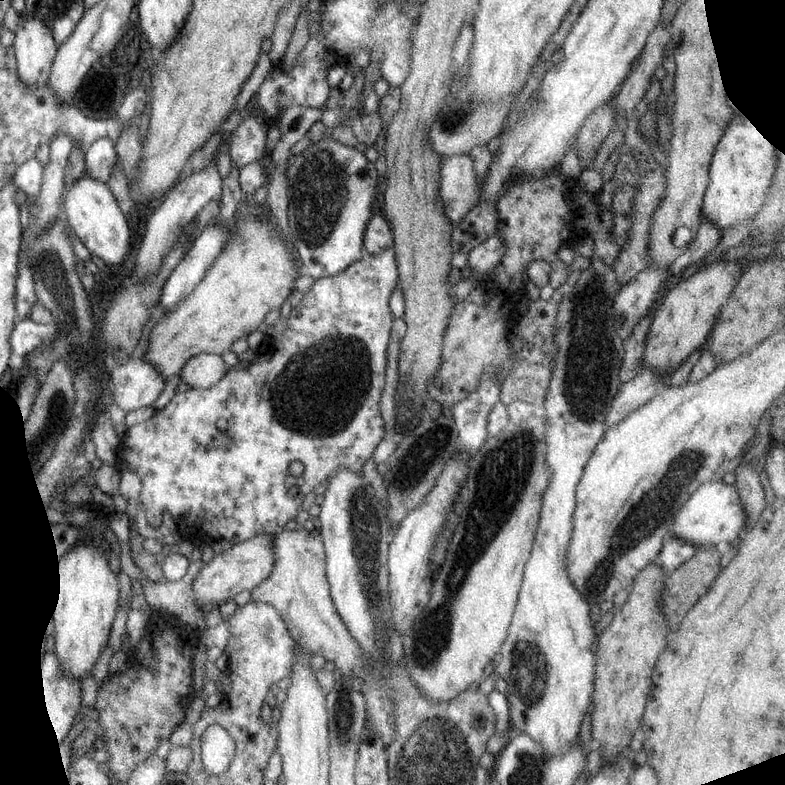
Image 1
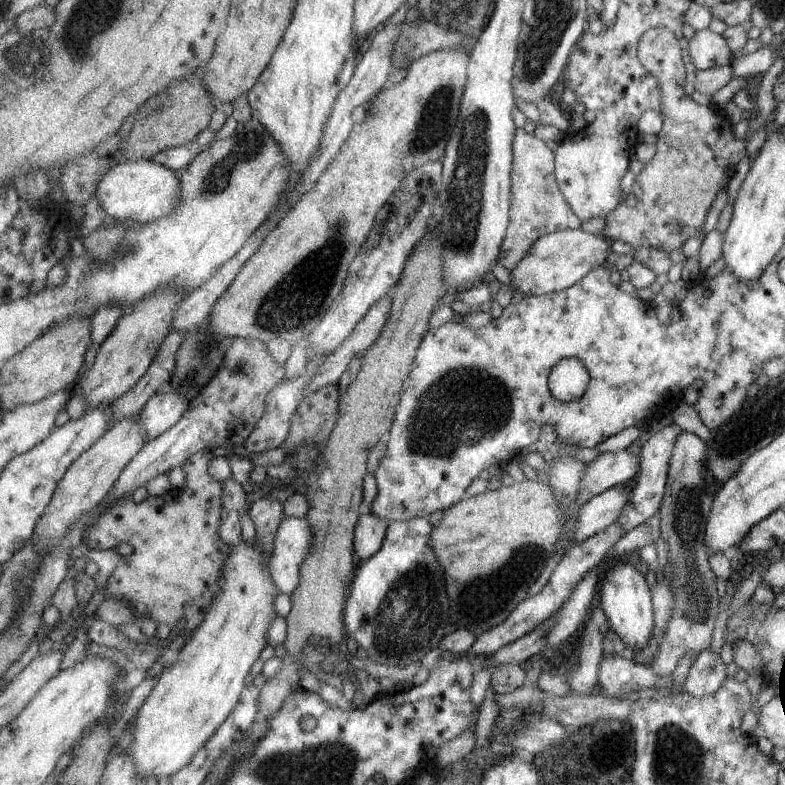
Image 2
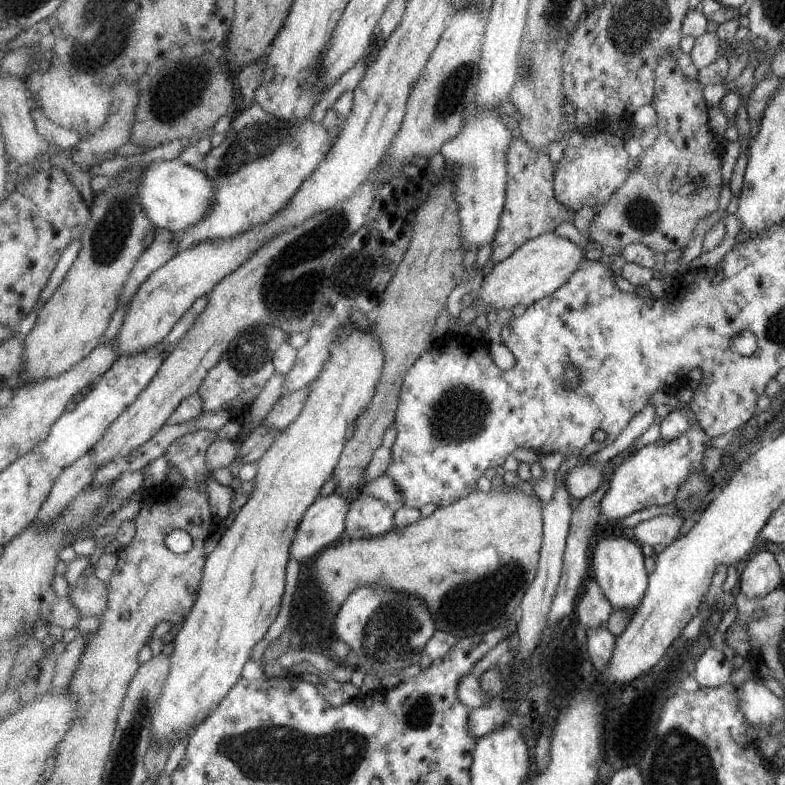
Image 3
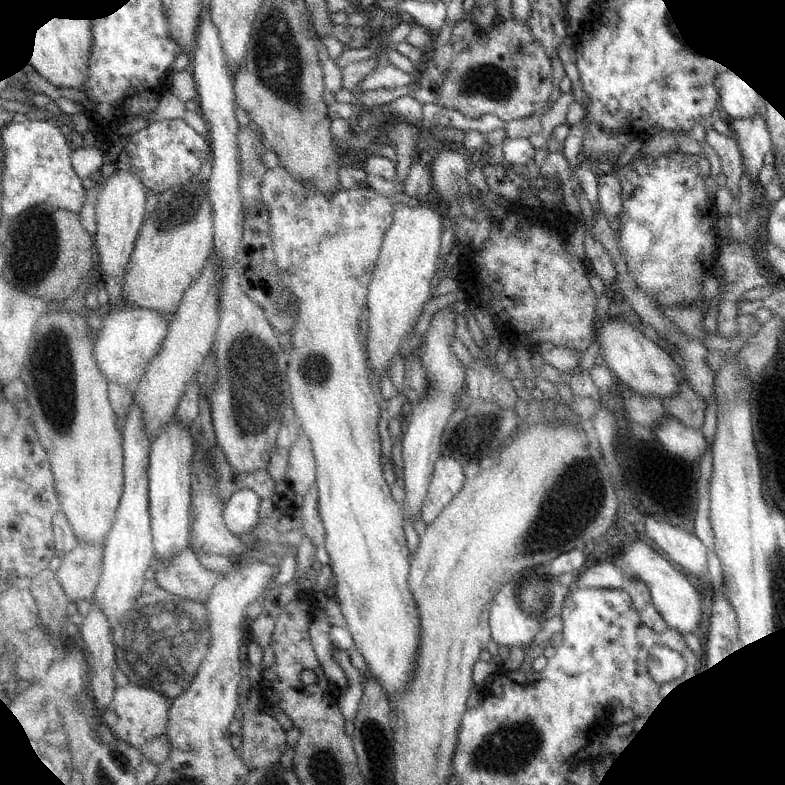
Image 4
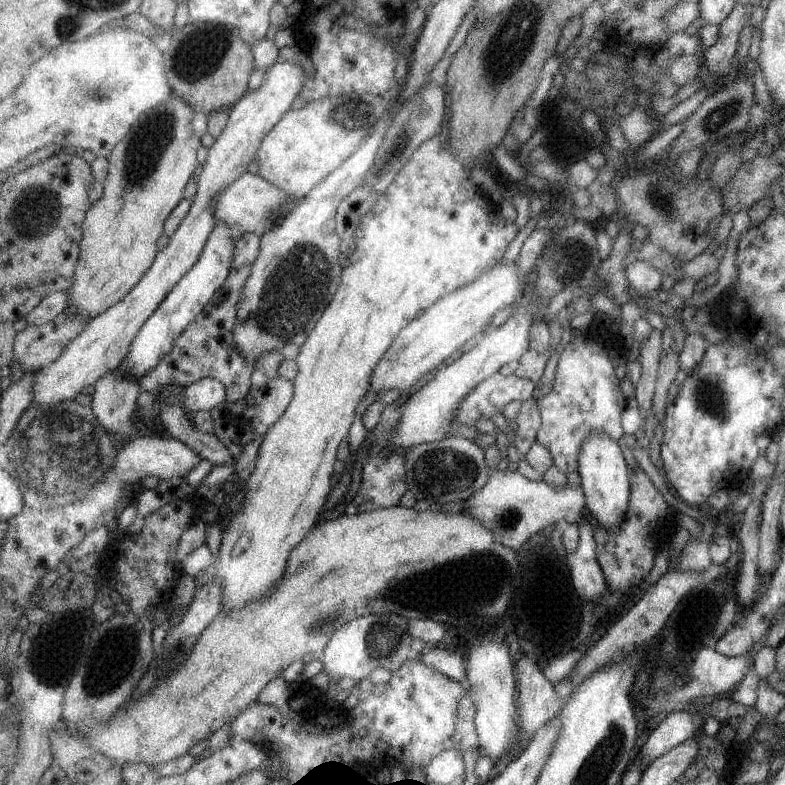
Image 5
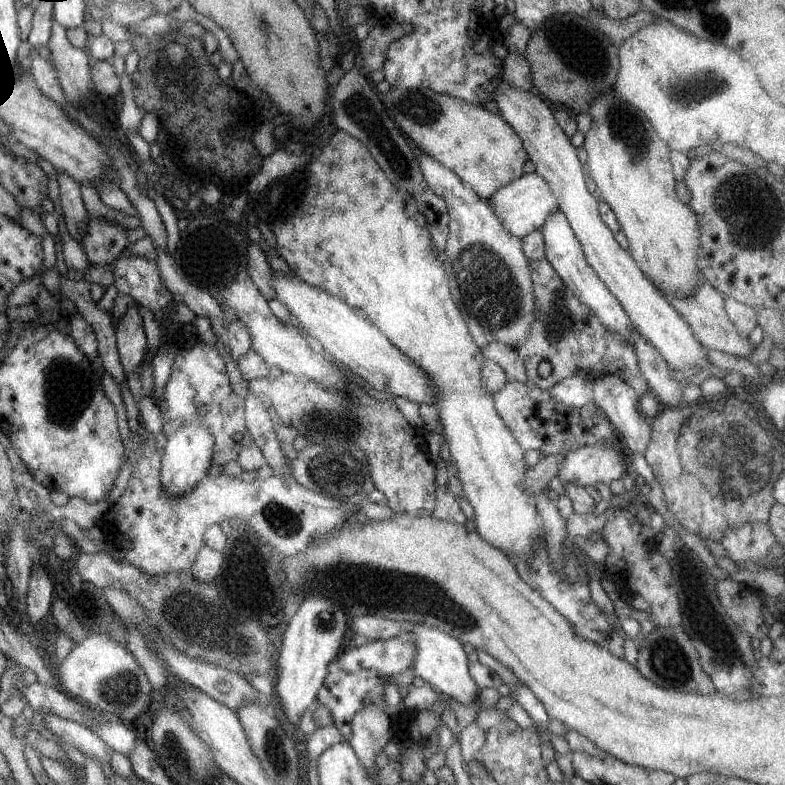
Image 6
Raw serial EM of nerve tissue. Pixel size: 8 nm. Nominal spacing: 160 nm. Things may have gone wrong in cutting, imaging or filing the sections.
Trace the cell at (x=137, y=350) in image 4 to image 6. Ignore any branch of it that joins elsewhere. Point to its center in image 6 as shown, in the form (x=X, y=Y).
(x=521, y=206)

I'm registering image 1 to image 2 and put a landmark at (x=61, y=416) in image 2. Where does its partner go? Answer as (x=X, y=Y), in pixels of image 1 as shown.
(x=707, y=286)

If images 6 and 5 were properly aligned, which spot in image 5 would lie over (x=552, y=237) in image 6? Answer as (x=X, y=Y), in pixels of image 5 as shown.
(x=232, y=237)

